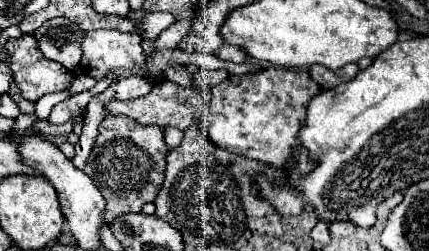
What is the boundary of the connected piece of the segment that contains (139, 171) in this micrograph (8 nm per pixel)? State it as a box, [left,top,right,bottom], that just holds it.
[85,115,169,221]

